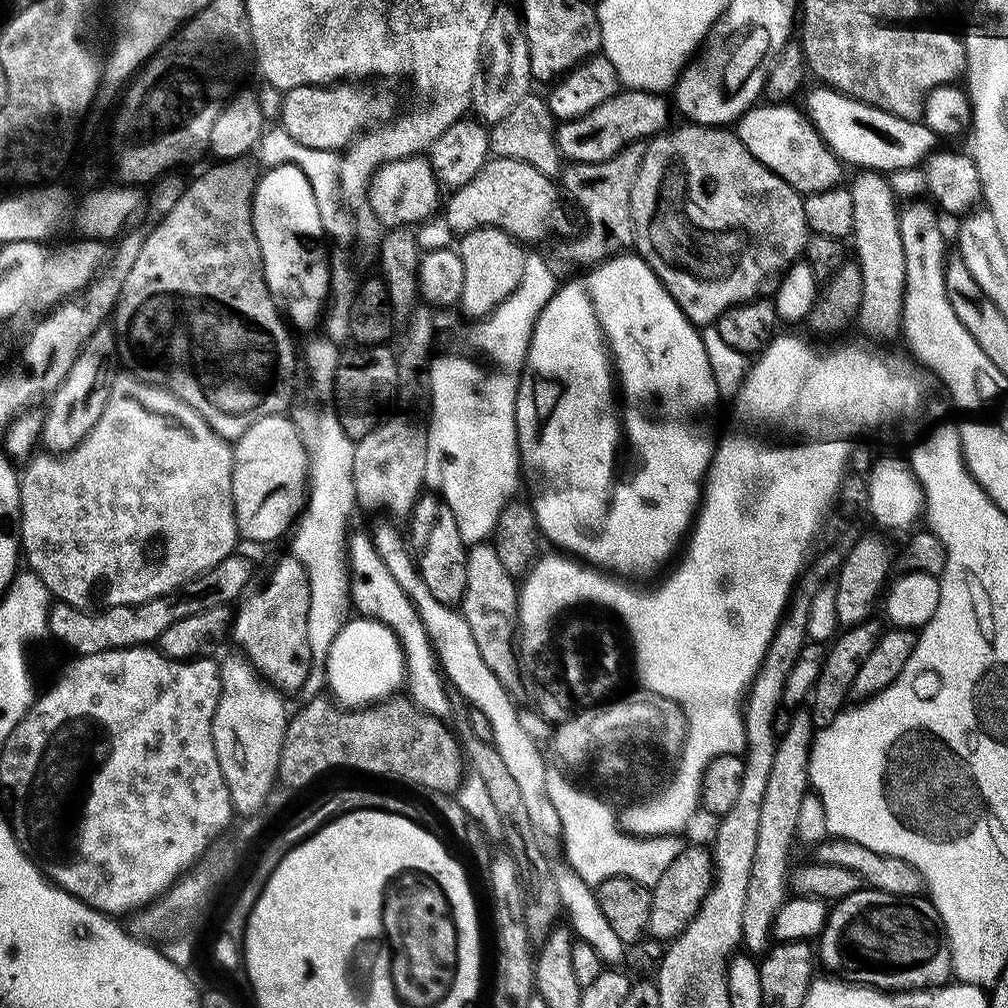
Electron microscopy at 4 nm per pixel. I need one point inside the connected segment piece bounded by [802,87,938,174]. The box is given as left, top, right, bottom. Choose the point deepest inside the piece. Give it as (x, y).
(888, 148)

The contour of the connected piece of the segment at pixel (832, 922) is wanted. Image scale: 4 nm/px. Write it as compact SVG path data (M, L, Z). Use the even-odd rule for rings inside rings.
M867 886L849 894L846 898L835 901L831 905L828 921L824 923L824 929L820 931L818 937L818 960L825 964L832 972L837 972L837 977L848 982L855 982L860 986L878 988L881 990L891 990L893 992L911 992L913 990L927 990L934 987L943 986L949 983L952 976L952 947L948 944L948 936L944 933L944 924L940 921L938 910L933 906L932 901L927 898L905 898L902 896L891 896L885 892L878 892L875 888Z

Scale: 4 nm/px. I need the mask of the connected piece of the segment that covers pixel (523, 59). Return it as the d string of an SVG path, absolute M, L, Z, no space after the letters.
M497 3L492 9L486 35L482 38L480 51L480 74L472 88L471 115L485 126L502 122L522 98L533 91L534 81L530 70L530 46L524 33L524 22L519 11L508 4Z

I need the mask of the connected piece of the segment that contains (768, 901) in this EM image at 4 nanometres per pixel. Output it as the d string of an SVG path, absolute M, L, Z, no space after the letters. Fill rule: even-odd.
M797 711L791 720L787 734L779 737L774 756L774 766L770 772L770 782L763 795L762 810L759 811L758 842L755 846L754 862L751 863L750 881L746 892L746 901L742 910L743 947L749 953L767 953L773 943L772 924L778 910L787 899L790 884L788 858L790 848L800 822L802 804L808 794L809 754L814 739L814 725L811 713Z

